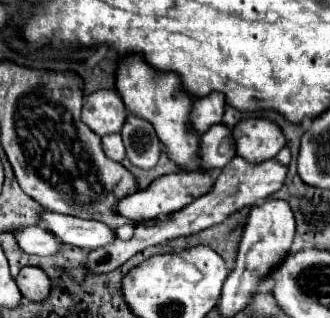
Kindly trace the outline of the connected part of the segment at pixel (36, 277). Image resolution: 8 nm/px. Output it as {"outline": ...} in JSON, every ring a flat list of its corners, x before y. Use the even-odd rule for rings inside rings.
{"outline":[[24,266,16,276,16,284,22,296,28,298,30,302,42,302,44,298,48,298,52,290,50,278,36,266]]}

